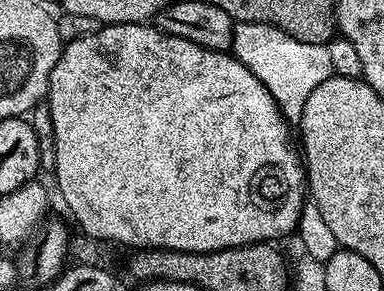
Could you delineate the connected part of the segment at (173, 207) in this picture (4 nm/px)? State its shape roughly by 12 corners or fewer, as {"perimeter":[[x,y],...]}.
{"perimeter":[[65,44],[58,191],[129,249],[278,241],[291,124],[233,54]]}

